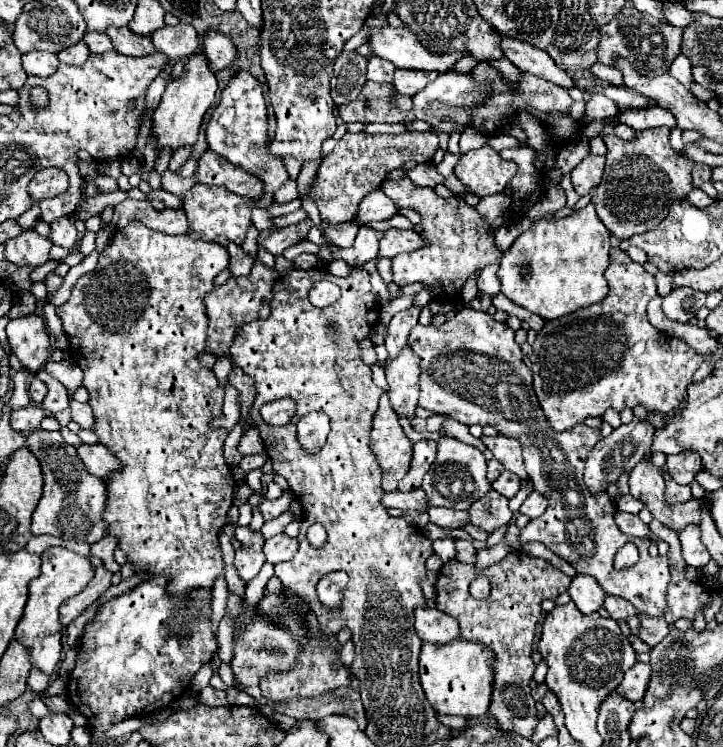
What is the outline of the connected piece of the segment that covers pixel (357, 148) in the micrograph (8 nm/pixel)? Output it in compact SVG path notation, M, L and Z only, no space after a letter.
M408 131L404 135L366 135L366 133L346 133L330 155L320 163L320 169L310 185L310 199L320 209L320 217L328 225L340 225L354 221L358 205L366 193L372 193L382 185L392 169L398 169L410 161L428 163L438 149L438 137L430 131Z

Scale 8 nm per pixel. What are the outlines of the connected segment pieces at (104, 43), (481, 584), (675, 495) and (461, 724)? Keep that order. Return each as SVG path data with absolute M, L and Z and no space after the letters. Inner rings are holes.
M86 31L86 37L82 39L92 53L106 53L106 51L112 51L112 41L106 33L92 33L92 31Z
M478 575L476 583L470 585L470 593L472 593L474 597L488 597L488 593L490 593L490 583L488 583L488 579L486 579L484 575Z
M664 473L664 479L666 479L666 495L664 495L666 497L666 503L676 505L676 503L684 503L684 501L690 501L692 499L690 487L682 487L682 485L674 483L668 473Z
M438 715L438 721L442 721L450 729L464 729L466 727L466 719L456 717L456 715Z

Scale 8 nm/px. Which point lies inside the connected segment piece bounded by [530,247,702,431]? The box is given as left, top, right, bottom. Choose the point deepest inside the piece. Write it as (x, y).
(607, 355)

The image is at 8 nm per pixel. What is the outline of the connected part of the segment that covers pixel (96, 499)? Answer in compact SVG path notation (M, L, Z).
M32 431L28 433L30 451L42 465L44 493L32 515L32 535L54 535L66 541L96 543L106 535L102 513L106 509L106 481L88 473L78 461L78 453L68 445L60 431Z

